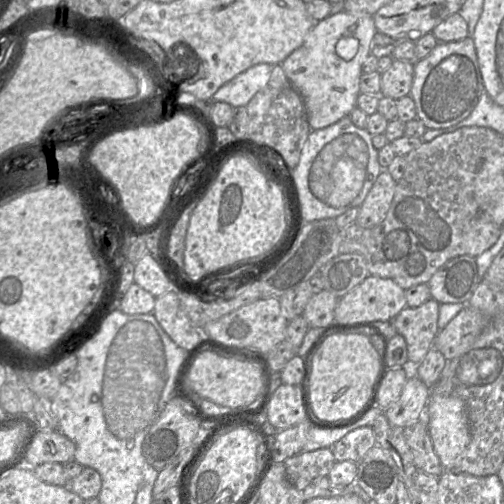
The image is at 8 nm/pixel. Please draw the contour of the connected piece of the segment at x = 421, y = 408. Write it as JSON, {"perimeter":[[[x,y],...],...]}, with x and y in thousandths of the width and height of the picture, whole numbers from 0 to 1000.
{"perimeter":[[[815,746],[792,790],[760,812],[772,837],[792,849],[806,849],[837,831],[851,796],[853,772],[827,746]]]}

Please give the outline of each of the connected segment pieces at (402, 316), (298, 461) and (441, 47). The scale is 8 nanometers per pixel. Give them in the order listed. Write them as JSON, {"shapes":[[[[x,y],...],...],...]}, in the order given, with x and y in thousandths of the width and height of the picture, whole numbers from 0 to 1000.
{"shapes":[[[[853,591],[829,609],[806,607],[784,631],[788,663],[806,677],[810,720],[829,724],[861,685],[871,659],[871,607]]],[[[657,889],[595,897],[565,913],[573,958],[591,974],[603,972],[623,950],[651,944],[667,919]]],[[[933,73],[903,83],[869,83],[847,113],[821,125],[821,157],[812,188],[821,200],[827,236],[845,256],[887,254],[927,234],[946,208],[962,173],[940,81]]]]}

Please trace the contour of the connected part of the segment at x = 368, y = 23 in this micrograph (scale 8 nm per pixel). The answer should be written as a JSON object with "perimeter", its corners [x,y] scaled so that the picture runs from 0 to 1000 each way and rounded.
{"perimeter":[[[677,22],[627,44],[601,87],[558,125],[569,155],[603,200],[617,258],[655,250],[692,230],[708,212],[718,133],[736,107],[746,63],[738,30]]]}

